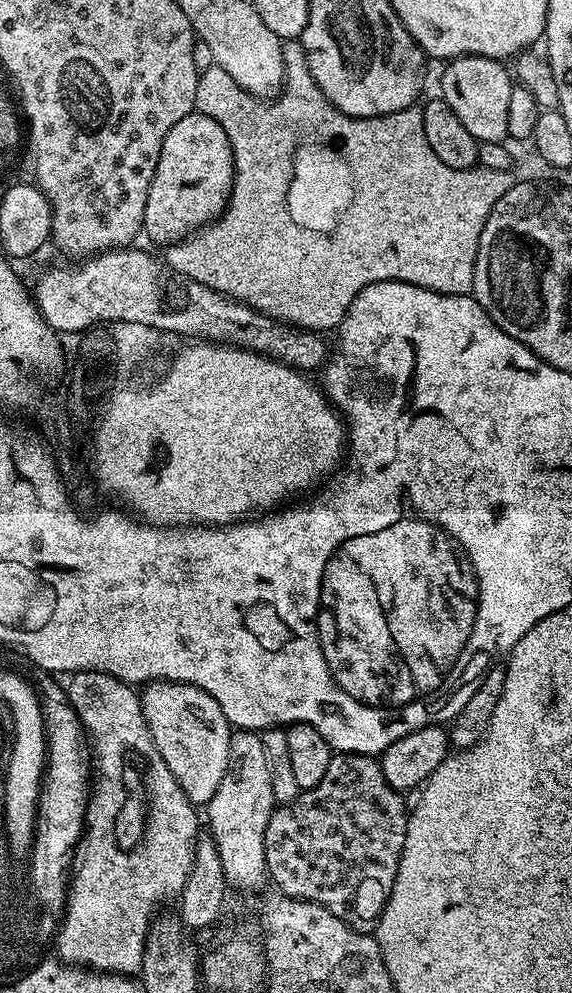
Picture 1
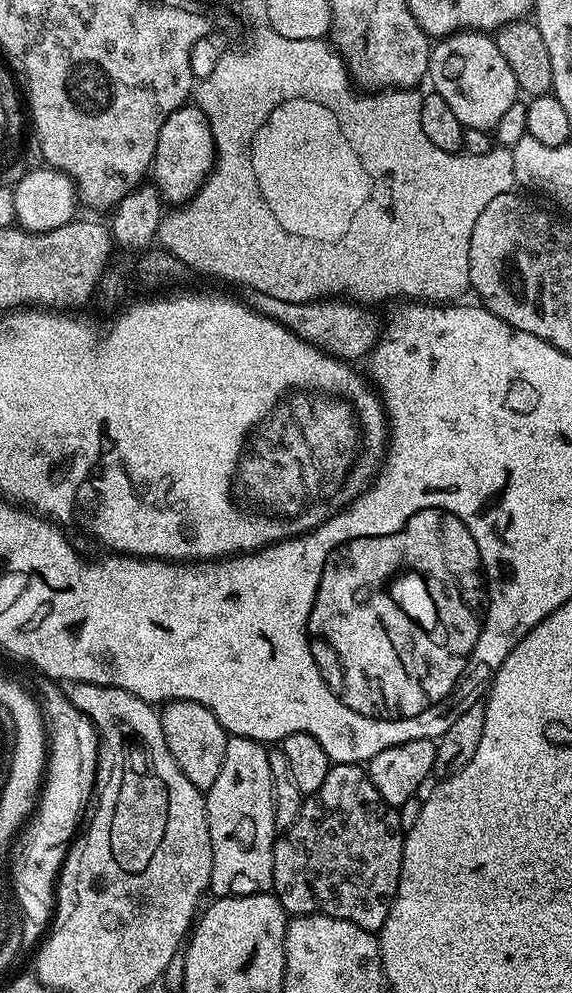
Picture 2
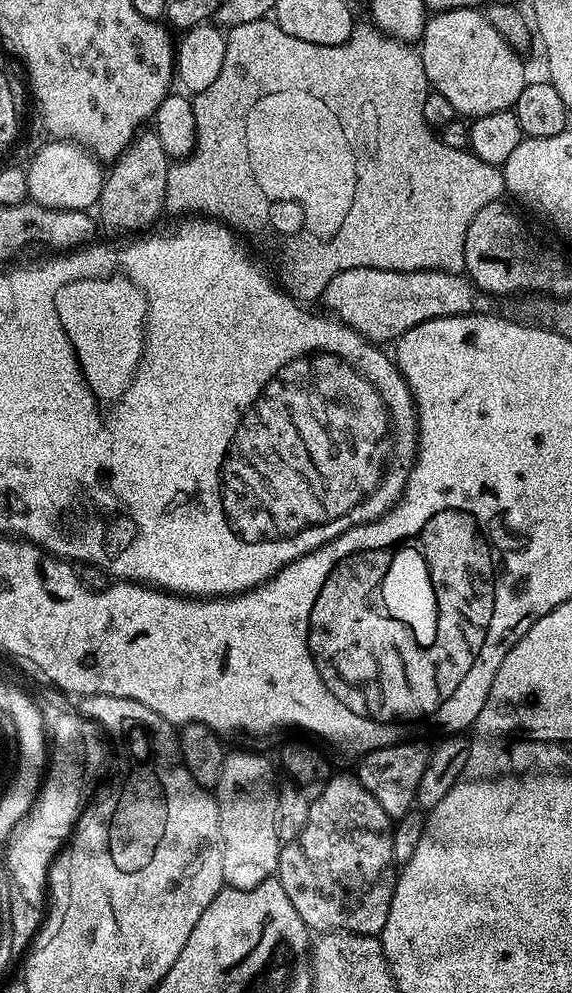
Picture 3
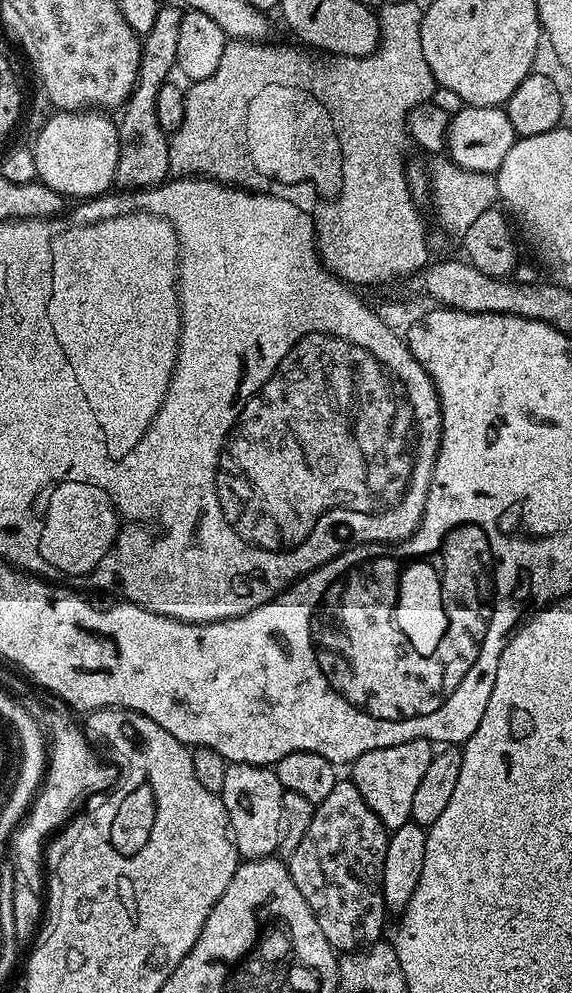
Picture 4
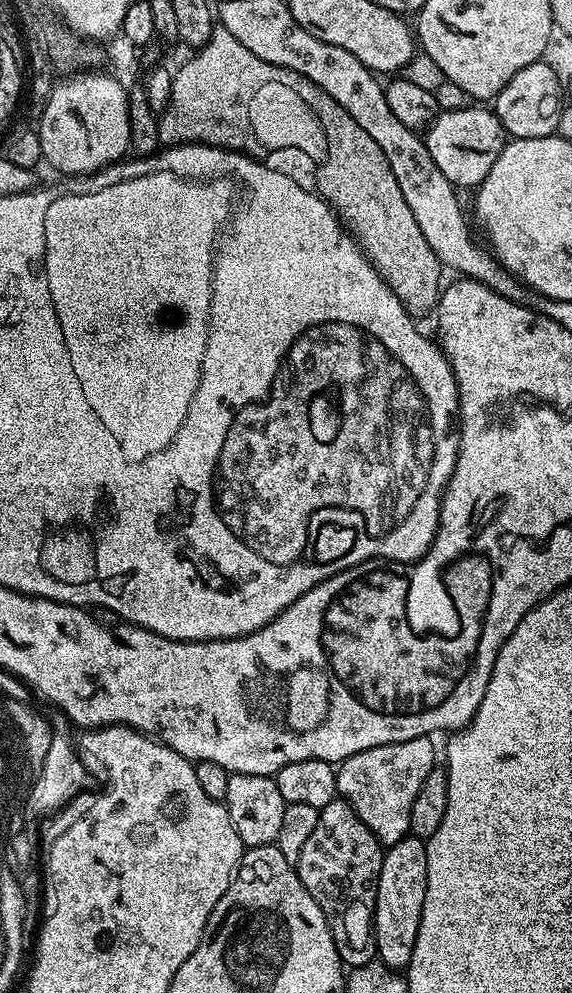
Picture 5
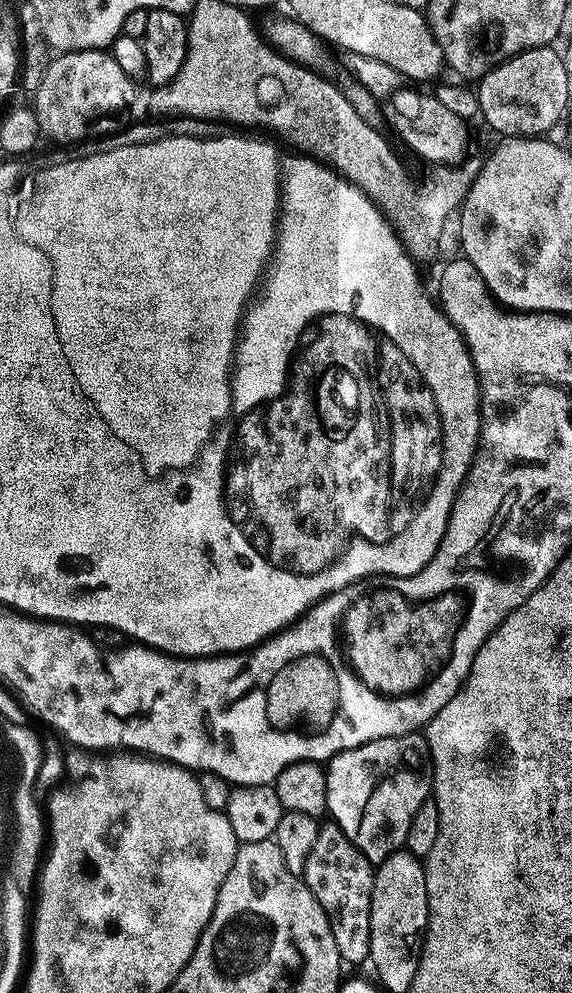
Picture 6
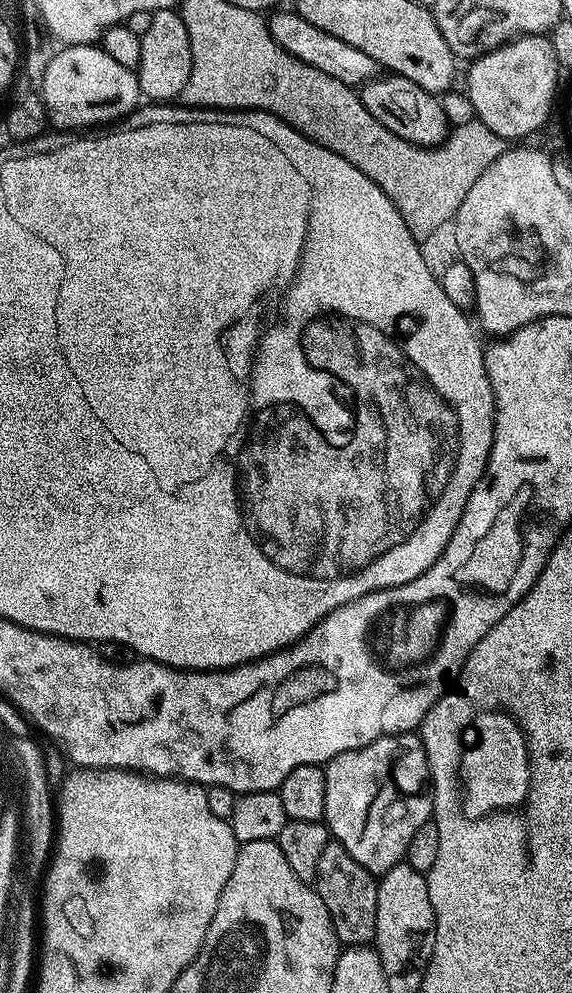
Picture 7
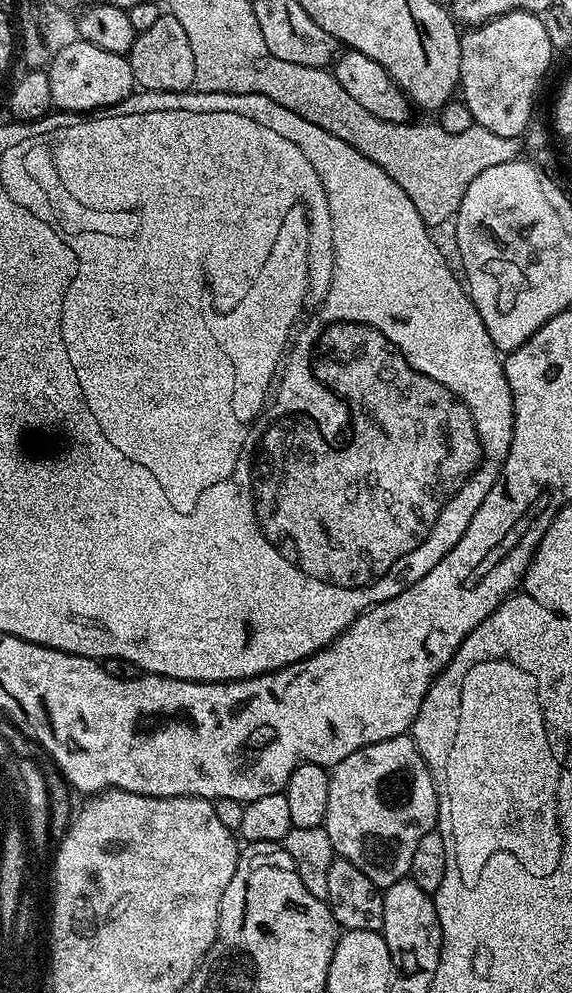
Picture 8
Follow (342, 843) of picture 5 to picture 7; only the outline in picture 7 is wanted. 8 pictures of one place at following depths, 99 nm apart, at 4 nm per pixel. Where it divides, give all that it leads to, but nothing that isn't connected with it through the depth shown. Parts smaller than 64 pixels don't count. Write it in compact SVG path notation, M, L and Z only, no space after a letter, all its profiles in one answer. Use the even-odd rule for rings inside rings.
M330 842L326 850L322 850L318 858L318 870L314 887L317 894L326 902L326 910L330 910L332 921L336 927L336 937L344 946L368 946L376 938L376 911L378 910L378 880L368 872L341 844Z

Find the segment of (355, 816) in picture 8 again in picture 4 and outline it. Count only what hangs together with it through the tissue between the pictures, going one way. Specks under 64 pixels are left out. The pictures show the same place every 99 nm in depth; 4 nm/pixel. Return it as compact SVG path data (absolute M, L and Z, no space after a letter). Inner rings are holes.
M411 740L402 742L398 746L370 750L351 761L352 784L358 786L358 794L366 798L366 806L370 806L374 814L378 814L385 828L391 830L411 821L410 805L414 802L414 793L418 791L418 785L422 782L433 755L433 741Z

